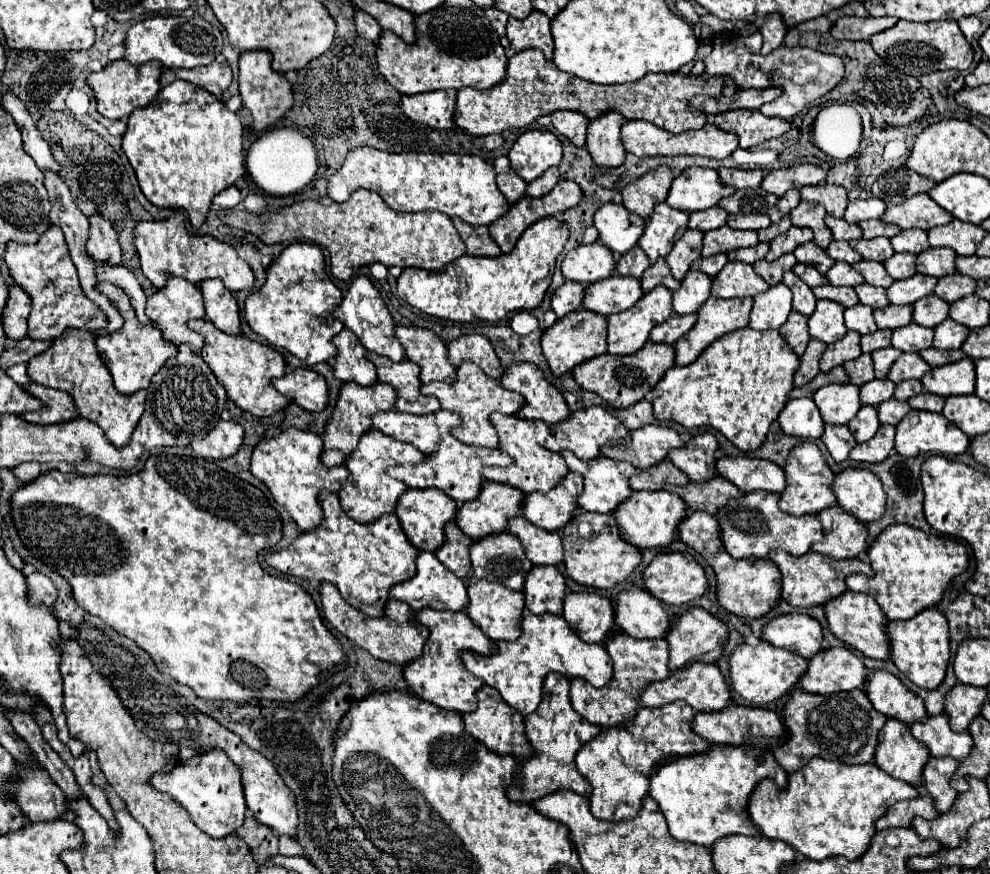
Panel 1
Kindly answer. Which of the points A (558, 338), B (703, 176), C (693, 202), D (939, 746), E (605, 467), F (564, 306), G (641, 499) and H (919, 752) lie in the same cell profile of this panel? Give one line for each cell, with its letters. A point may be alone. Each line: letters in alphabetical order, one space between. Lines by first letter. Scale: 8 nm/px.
A
B C
D
E
F
G
H

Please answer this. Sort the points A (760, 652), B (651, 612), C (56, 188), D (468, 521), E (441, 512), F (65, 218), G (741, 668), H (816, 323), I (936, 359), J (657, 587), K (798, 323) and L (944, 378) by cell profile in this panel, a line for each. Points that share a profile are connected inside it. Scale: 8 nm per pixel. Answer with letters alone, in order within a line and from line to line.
A G
B
C F
D
E
H
I
J
K
L

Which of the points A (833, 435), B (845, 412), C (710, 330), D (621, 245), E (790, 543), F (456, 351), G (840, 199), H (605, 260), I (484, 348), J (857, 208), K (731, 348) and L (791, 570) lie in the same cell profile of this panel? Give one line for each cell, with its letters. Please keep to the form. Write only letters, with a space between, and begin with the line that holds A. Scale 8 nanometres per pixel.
A
B
C
D
E
F I
G
H
J
K
L

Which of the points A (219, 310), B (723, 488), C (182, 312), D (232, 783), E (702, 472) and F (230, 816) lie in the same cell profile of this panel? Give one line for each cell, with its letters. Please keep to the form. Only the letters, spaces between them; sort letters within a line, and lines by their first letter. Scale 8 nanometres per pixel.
A
B
C
D F
E

